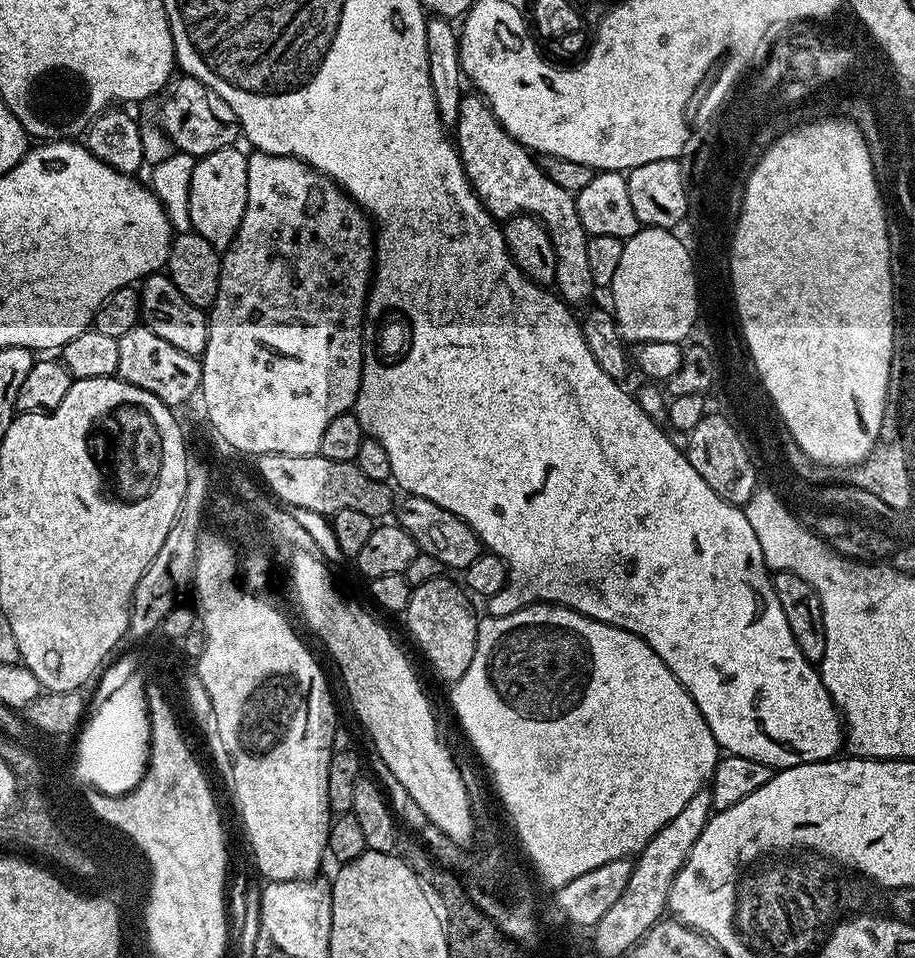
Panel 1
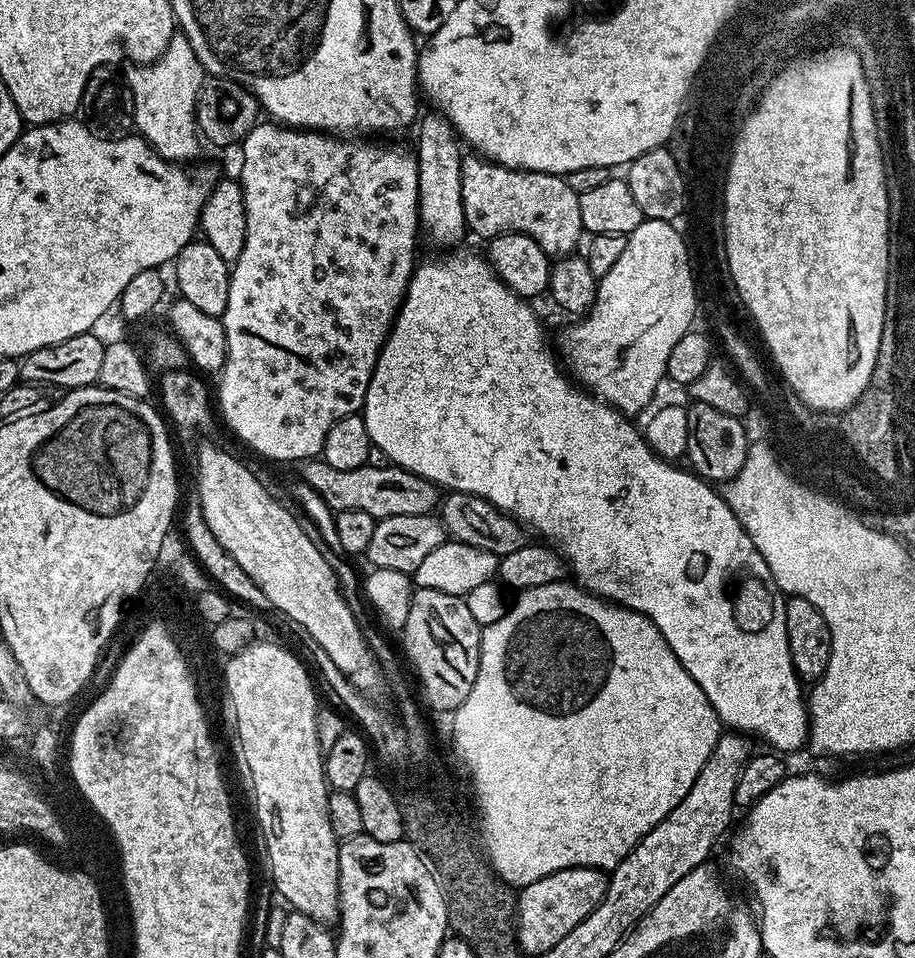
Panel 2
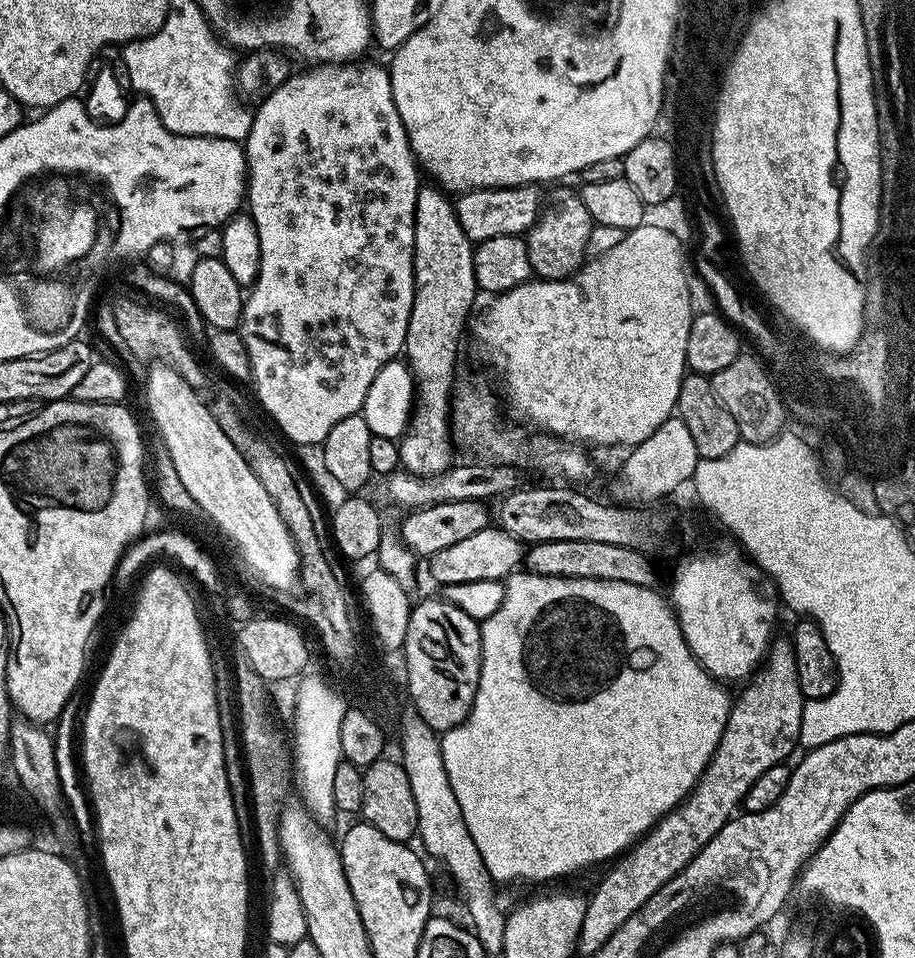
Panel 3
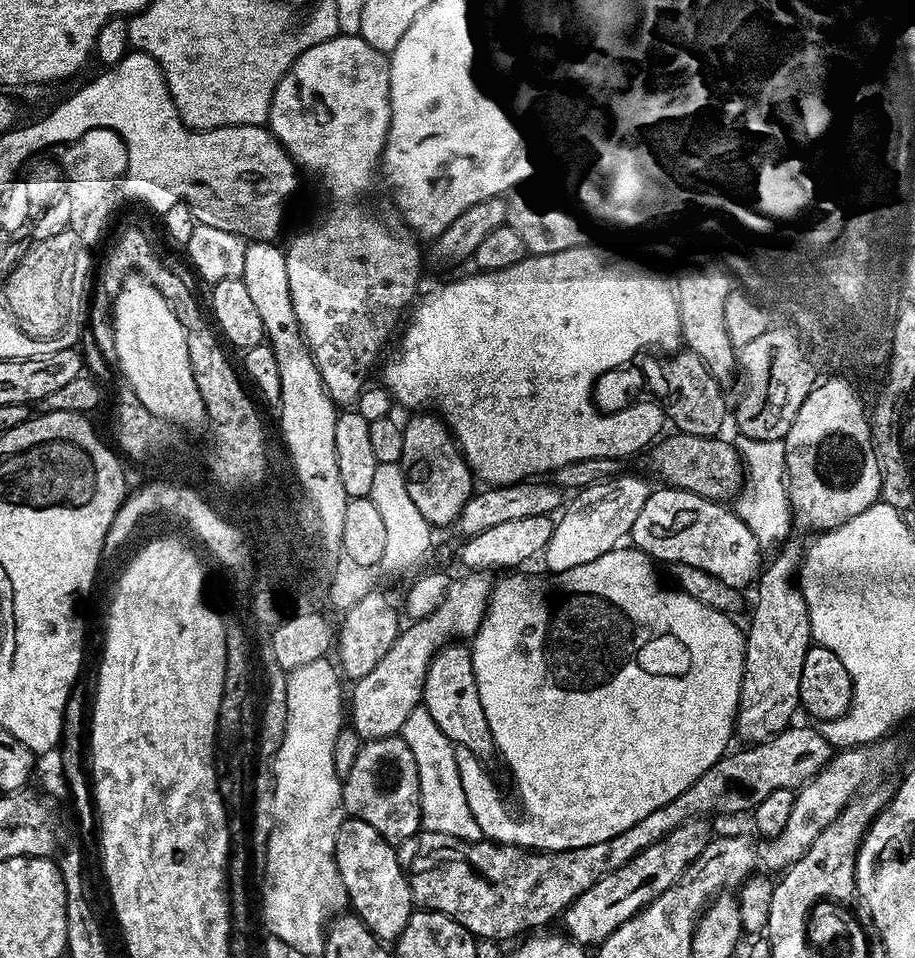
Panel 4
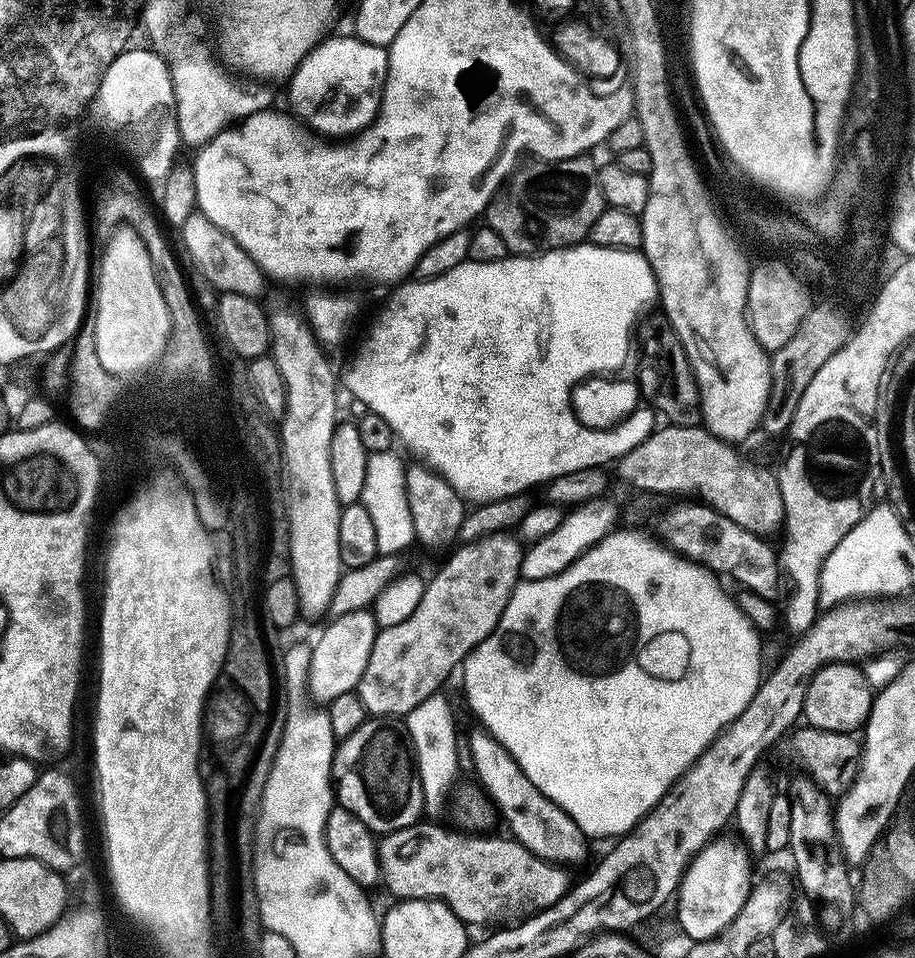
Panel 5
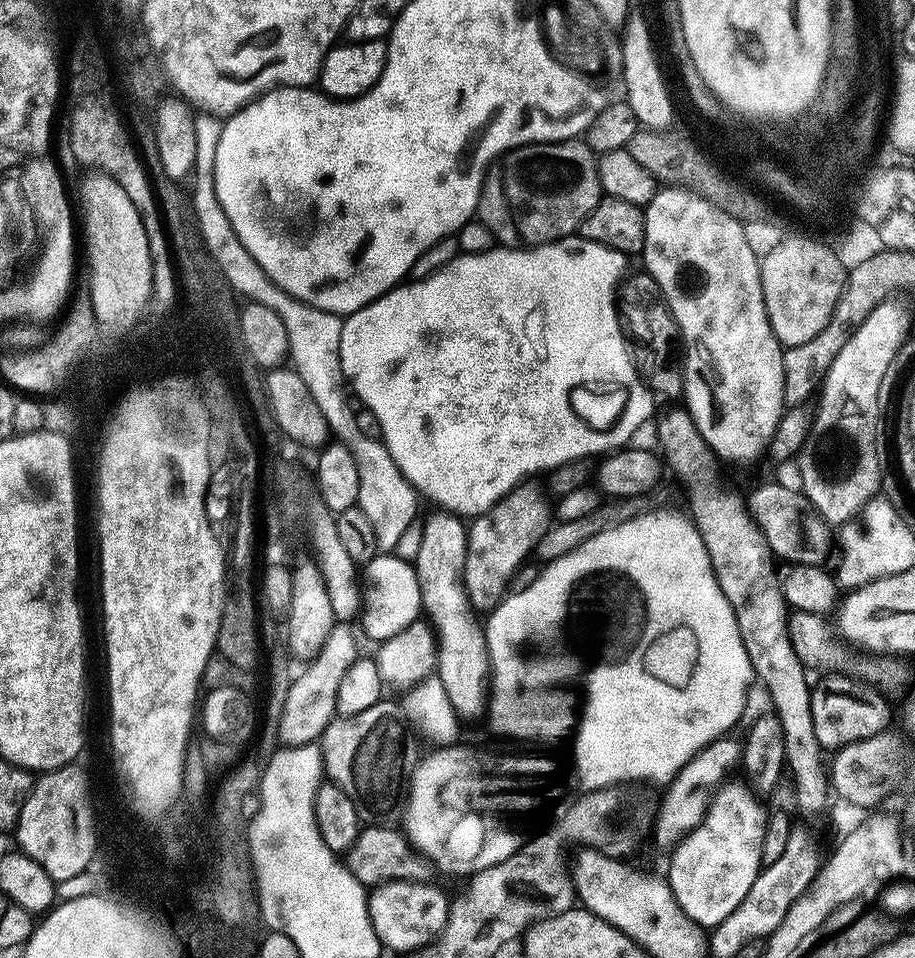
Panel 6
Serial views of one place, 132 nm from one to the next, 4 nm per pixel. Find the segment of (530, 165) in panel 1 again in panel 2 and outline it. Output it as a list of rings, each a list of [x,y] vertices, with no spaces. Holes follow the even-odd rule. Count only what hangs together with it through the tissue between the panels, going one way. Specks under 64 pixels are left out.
[[[468,154],[461,159],[462,166],[462,210],[464,222],[469,233],[483,238],[491,238],[498,234],[517,232],[526,234],[542,246],[542,250],[549,258],[563,258],[571,256],[577,251],[580,236],[585,235],[582,226],[582,206],[580,196],[570,190],[567,179],[554,172],[523,172],[517,168],[507,168],[495,164],[492,160],[485,160],[479,154]]]

